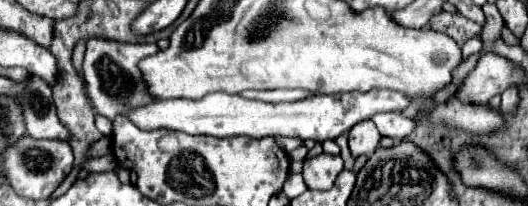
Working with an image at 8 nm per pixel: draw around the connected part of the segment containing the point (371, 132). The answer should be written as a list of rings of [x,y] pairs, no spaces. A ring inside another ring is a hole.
[[[362,122],[362,126],[354,126],[354,130],[350,130],[350,152],[354,158],[362,156],[362,154],[372,154],[378,148],[380,142],[380,134],[378,130],[374,130],[374,122]]]

